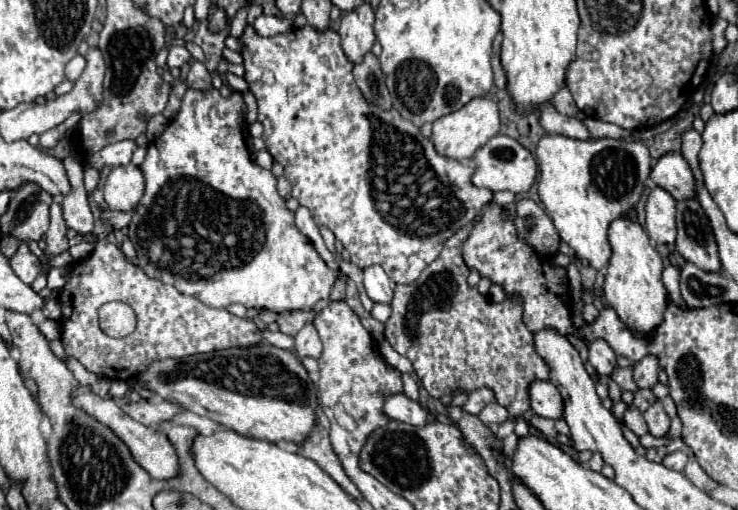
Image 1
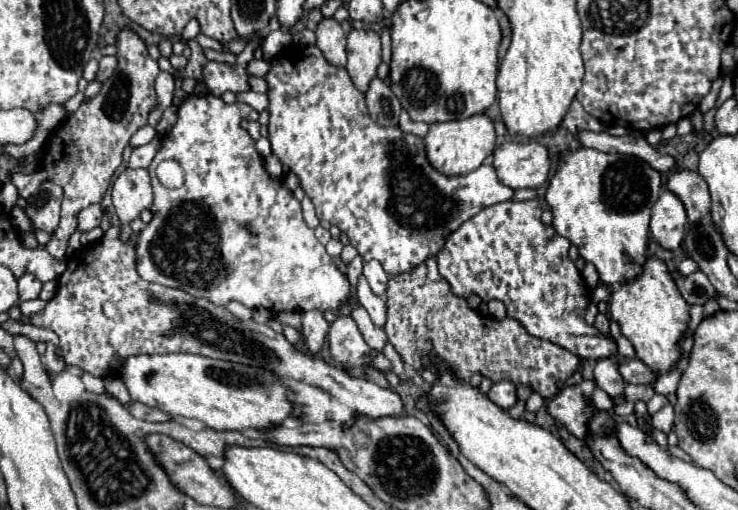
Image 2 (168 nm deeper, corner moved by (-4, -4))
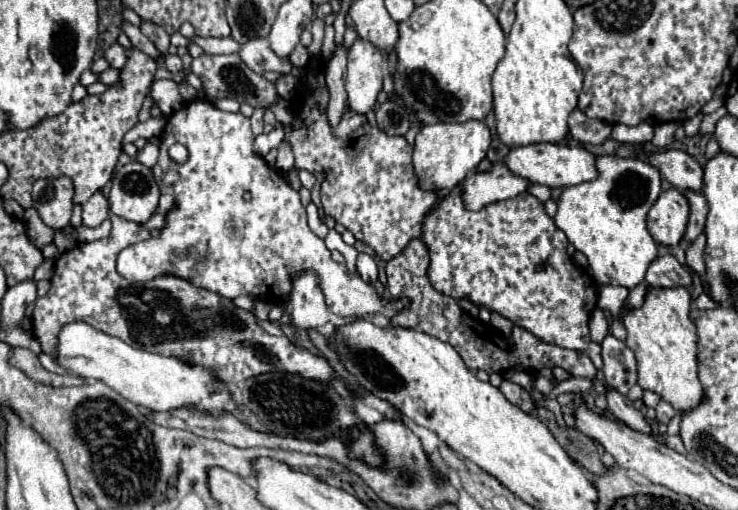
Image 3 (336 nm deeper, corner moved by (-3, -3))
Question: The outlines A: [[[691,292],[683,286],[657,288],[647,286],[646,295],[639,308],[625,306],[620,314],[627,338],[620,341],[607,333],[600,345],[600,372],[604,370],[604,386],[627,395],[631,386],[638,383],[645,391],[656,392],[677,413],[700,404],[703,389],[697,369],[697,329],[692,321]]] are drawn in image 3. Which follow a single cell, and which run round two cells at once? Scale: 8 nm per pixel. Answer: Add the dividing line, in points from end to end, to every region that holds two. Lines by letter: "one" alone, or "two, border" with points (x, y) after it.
A: two, border (625, 341), (624, 343), (631, 350), (636, 360), (637, 382)

